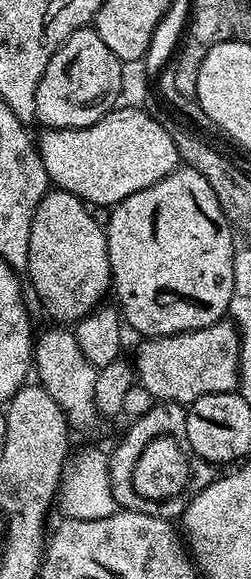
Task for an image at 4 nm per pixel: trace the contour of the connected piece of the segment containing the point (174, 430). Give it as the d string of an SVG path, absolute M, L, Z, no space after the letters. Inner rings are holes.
M163 401L153 404L153 407L144 416L135 418L126 433L108 453L108 482L110 483L111 495L113 495L119 508L133 509L136 513L149 513L155 517L163 517L165 521L175 522L183 518L184 509L188 506L189 498L183 492L167 498L164 501L148 501L135 493L133 488L133 473L135 462L139 459L143 447L154 438L170 437L177 441L187 440L186 435L187 408L176 401Z

